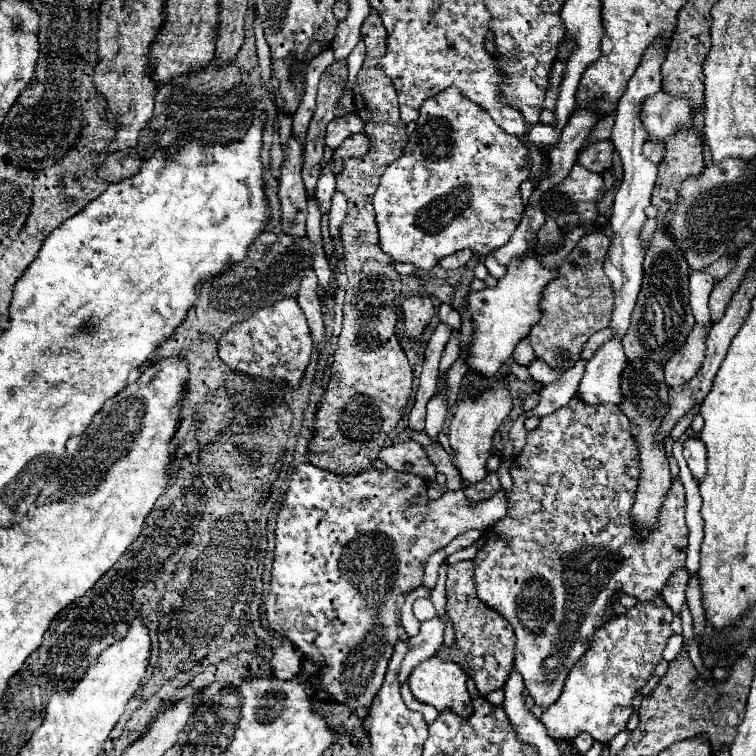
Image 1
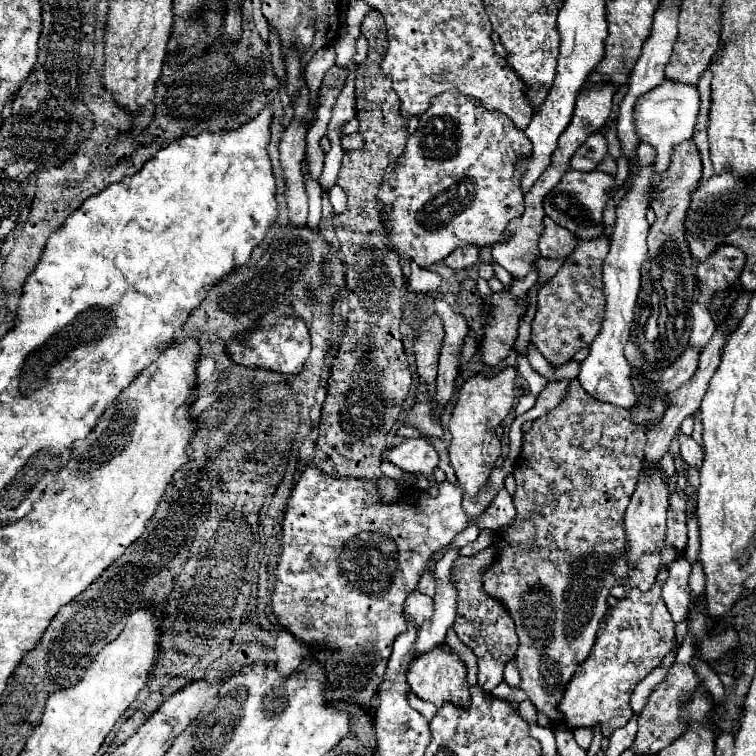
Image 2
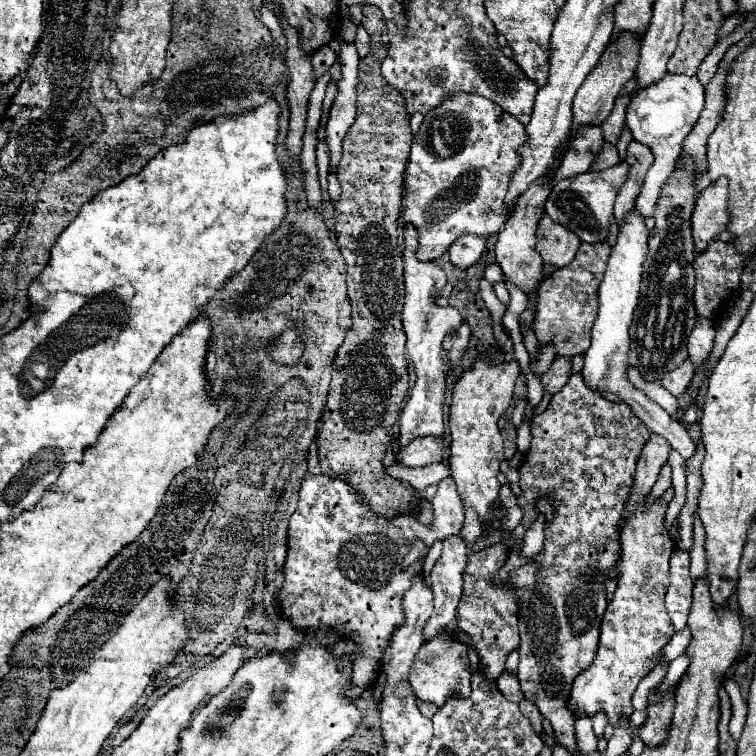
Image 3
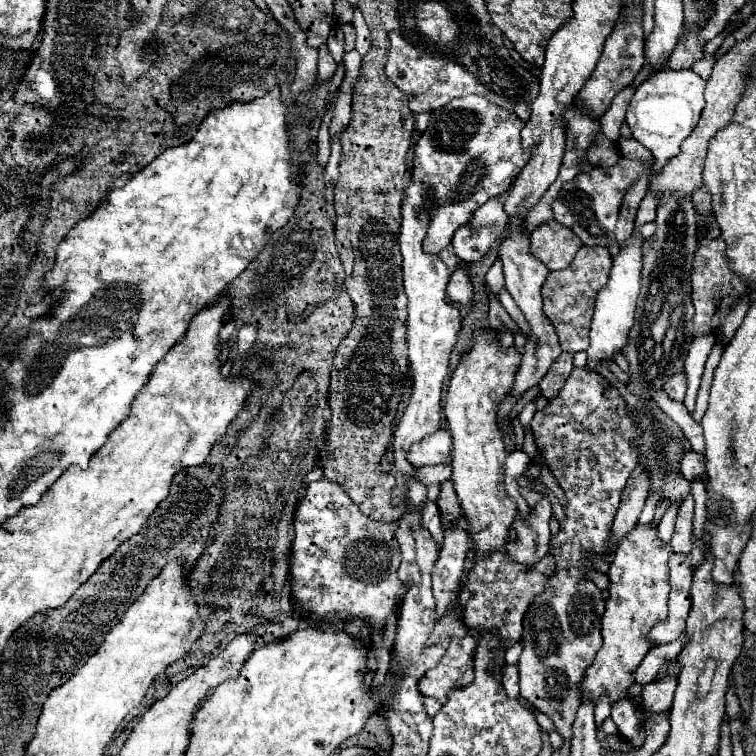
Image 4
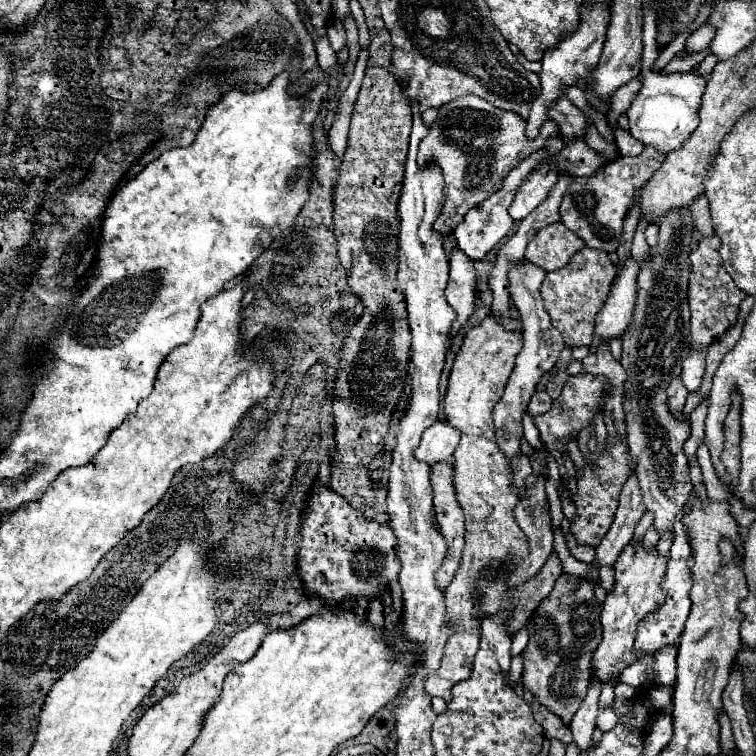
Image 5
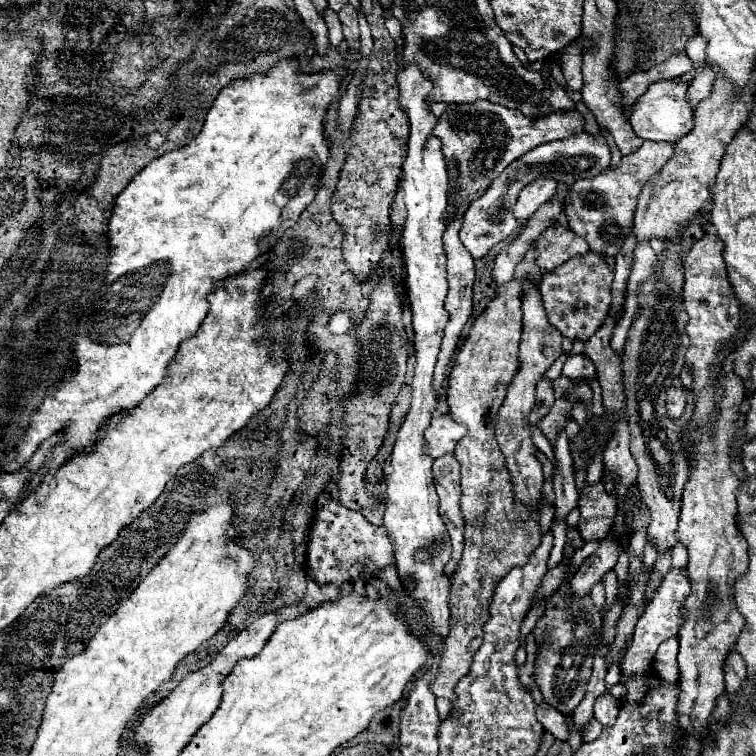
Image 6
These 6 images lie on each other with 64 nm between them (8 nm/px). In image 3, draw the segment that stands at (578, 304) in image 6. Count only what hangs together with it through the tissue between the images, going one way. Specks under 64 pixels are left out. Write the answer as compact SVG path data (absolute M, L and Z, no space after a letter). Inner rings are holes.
M582 244L568 266L558 268L540 284L542 302L532 328L540 344L550 342L556 346L558 356L584 354L590 346L590 328L596 320L596 292L604 280L610 250L608 244Z

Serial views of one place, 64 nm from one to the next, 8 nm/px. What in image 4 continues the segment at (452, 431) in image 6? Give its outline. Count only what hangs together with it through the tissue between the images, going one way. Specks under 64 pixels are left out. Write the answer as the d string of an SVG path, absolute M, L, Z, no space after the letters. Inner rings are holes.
M440 428L424 436L420 442L416 442L408 452L408 460L410 464L416 464L416 466L448 464L450 454L452 454L452 434Z

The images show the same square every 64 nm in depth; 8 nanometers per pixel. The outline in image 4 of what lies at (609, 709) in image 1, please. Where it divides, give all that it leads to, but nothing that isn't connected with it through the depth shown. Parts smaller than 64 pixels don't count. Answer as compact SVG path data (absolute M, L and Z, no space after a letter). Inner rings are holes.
M636 526L624 544L616 550L610 564L610 596L602 614L602 648L598 650L592 666L588 666L582 692L584 698L592 696L596 702L600 694L608 694L610 702L626 698L626 690L632 684L632 672L638 668L646 652L652 648L646 640L650 624L666 616L666 600L670 592L668 584L668 558L670 546L662 546L656 530L650 526Z

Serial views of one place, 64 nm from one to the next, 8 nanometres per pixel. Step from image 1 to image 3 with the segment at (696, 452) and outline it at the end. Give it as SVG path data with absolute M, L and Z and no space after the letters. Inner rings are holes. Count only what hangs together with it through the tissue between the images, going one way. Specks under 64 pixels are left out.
M634 210L628 214L626 224L618 232L618 244L612 248L604 280L598 290L598 316L592 326L592 344L586 352L586 362L582 368L584 380L588 380L590 388L598 388L604 398L618 402L624 400L634 414L654 432L660 434L668 440L668 444L682 454L682 458L690 458L696 450L694 442L690 440L686 428L672 420L670 414L666 414L664 408L660 408L654 400L650 400L642 390L636 390L630 380L626 378L626 368L628 368L628 328L632 324L632 314L638 304L638 294L640 294L640 278L642 278L642 262L646 258L646 240L648 240L648 230L644 226L644 218Z

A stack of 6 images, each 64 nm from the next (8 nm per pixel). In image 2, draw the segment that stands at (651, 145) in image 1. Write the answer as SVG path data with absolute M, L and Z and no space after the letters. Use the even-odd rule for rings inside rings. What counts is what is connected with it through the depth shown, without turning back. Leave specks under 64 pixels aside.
M640 144L640 146L636 148L636 166L638 166L638 164L640 164L640 166L650 166L650 164L654 162L654 158L656 158L656 152L654 152L652 146Z

